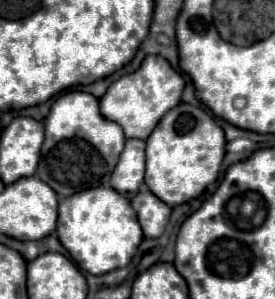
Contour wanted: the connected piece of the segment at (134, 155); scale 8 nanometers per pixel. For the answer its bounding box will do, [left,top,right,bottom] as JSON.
[110,139,144,193]

